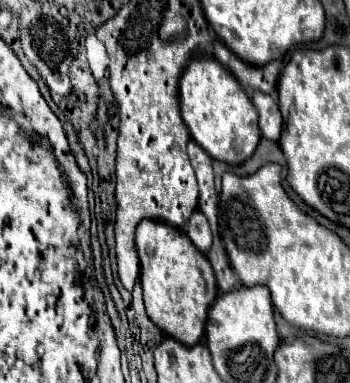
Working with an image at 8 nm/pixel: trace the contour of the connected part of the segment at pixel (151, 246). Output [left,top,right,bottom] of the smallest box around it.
[136,219,218,345]

